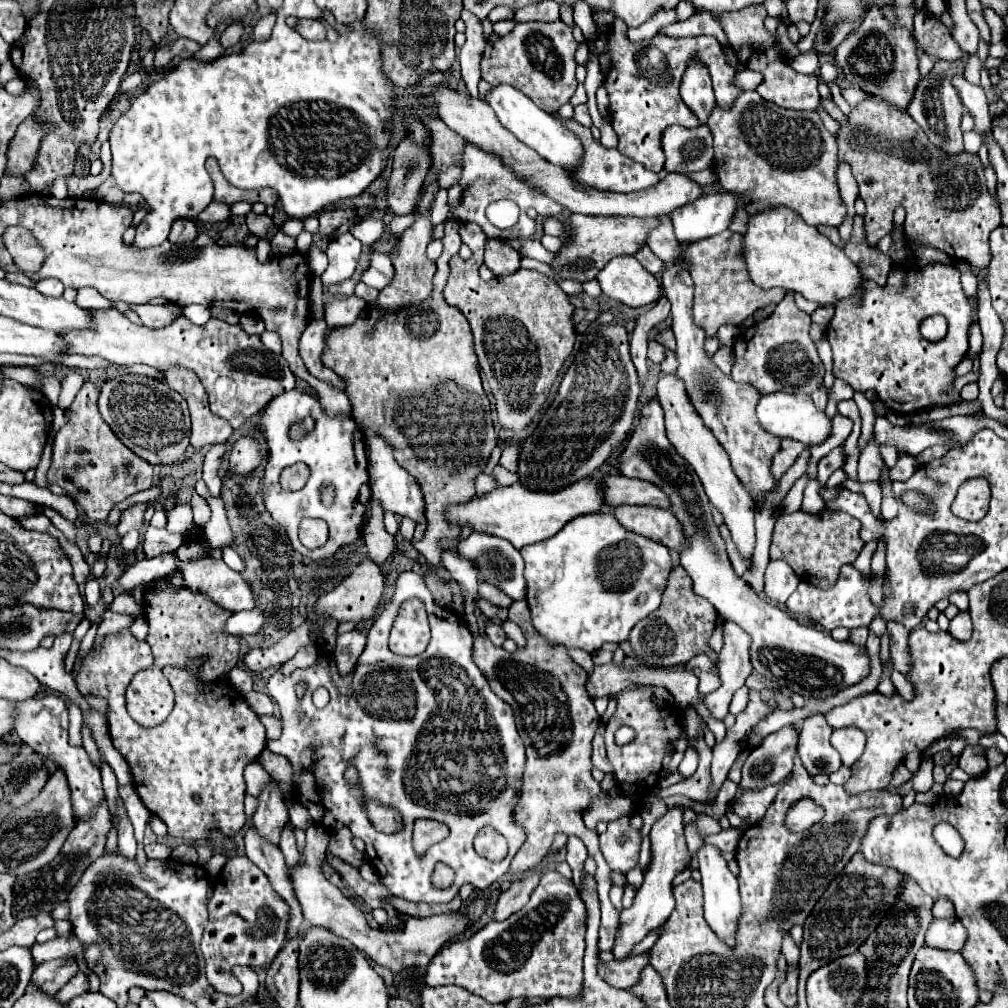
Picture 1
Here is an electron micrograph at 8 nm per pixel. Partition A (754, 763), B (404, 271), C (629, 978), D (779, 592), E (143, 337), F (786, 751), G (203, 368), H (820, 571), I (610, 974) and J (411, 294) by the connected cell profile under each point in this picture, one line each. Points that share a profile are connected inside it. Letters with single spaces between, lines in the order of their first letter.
A F
B J
C I
D
E G
H

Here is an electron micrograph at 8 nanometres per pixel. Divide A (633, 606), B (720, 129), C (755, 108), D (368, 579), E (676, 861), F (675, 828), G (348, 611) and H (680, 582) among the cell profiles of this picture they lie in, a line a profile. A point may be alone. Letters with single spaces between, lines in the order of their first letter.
A
B C
D G
E F
H

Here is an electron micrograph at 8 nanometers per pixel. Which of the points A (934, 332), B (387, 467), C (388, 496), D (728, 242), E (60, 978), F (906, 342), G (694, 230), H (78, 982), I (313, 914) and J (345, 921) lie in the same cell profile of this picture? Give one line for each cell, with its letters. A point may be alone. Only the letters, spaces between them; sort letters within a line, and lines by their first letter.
A
B C
D
E
F
G
H
I J

